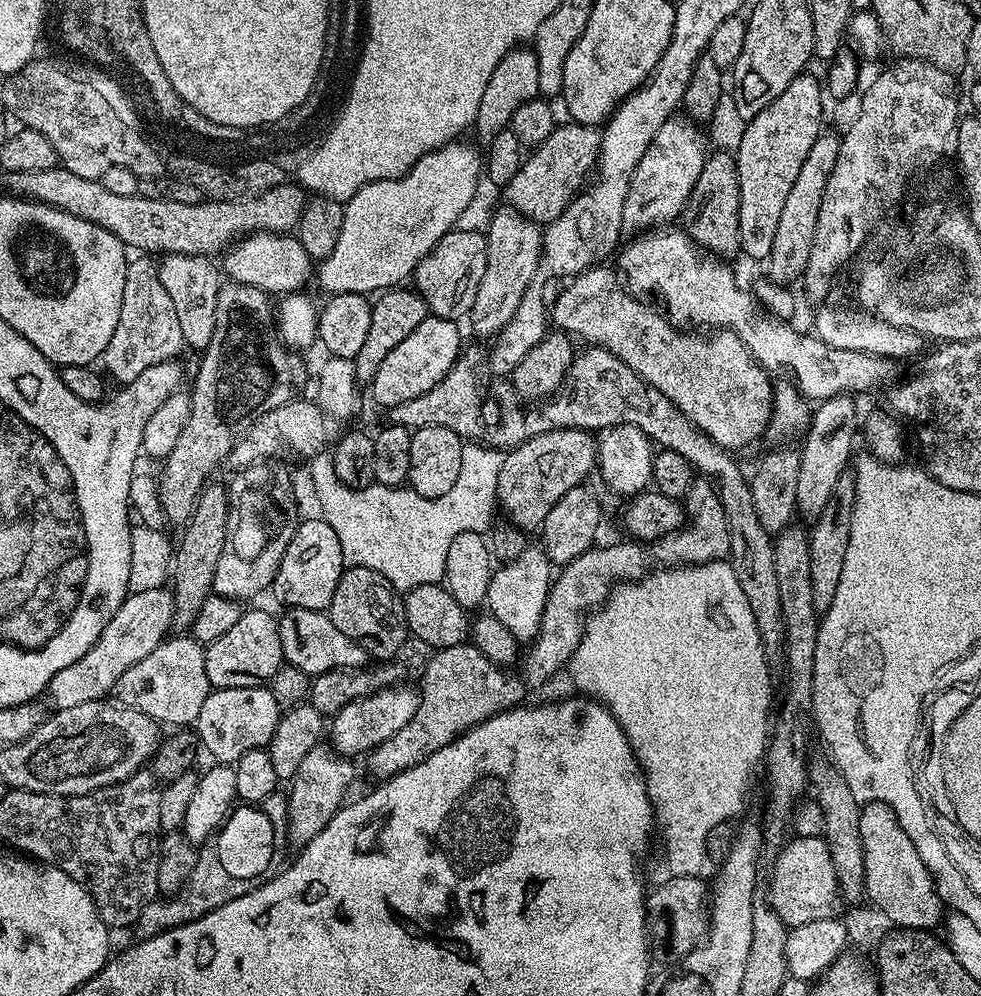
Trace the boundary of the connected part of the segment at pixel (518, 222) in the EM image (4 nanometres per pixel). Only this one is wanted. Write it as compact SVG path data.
M503 210L486 227L486 274L482 274L482 282L478 286L478 294L474 294L474 306L470 313L472 328L480 336L495 338L500 335L505 326L514 318L518 310L518 302L522 302L522 294L533 287L536 271L542 268L542 228L541 225L527 220L521 212Z

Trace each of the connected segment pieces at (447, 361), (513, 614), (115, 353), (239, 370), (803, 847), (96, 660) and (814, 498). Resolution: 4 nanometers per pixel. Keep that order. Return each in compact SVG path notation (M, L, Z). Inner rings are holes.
M429 314L407 338L402 338L402 342L390 350L390 354L386 354L382 366L378 366L370 382L373 402L390 410L402 402L410 402L410 398L422 398L426 390L434 390L461 359L460 327L455 320Z
M529 546L522 554L518 554L518 558L514 558L514 562L500 564L493 571L486 601L487 611L498 618L498 622L502 622L510 634L514 634L516 641L531 642L540 632L542 614L553 579L554 565L543 547Z
M152 258L129 259L126 290L122 290L122 314L118 314L114 338L110 338L102 357L102 364L108 367L107 375L120 380L121 385L129 384L138 378L138 374L142 374L142 370L179 357L180 348L184 347L178 314L174 314L174 302L160 281L157 261Z
M228 282L223 285L218 294L218 314L214 318L214 330L212 337L208 343L208 347L203 349L200 360L200 373L196 376L196 381L190 387L190 395L192 397L192 413L190 418L186 418L186 426L182 429L182 438L178 438L178 442L174 442L174 450L170 450L168 456L163 457L164 473L160 472L158 476L159 490L161 498L161 510L165 512L165 518L172 524L177 526L183 525L192 517L192 512L196 508L196 500L200 496L200 492L204 488L208 476L215 470L219 464L223 465L227 461L228 456L232 453L232 448L236 441L243 436L244 431L251 426L258 418L262 418L266 414L270 414L270 410L278 410L278 406L282 406L286 402L297 399L301 395L300 387L304 384L304 364L299 360L297 353L289 348L278 335L278 320L274 315L274 300L269 293L264 292L261 288L255 288L253 284L241 284L239 282Z
M823 835L804 836L801 840L789 839L779 849L776 865L772 868L772 881L768 884L767 903L782 918L789 929L837 915L836 907L842 904L838 878L834 870L832 854Z
M167 587L129 592L122 606L118 606L114 618L106 622L106 630L102 630L98 642L94 642L94 646L90 646L90 650L86 650L78 662L70 662L66 670L58 670L58 674L54 674L46 689L46 696L52 699L51 707L59 710L82 706L82 702L103 701L107 697L104 695L115 689L122 674L126 674L134 662L142 662L146 654L164 643L173 631L172 619L175 613L174 598Z
M851 395L831 396L829 400L819 401L815 405L812 413L812 420L808 424L807 432L803 433L802 441L804 445L799 445L800 465L798 466L798 498L796 499L796 511L799 519L814 522L818 518L818 514L822 514L822 510L826 506L826 502L830 502L830 498L834 494L834 486L838 486L838 478L845 475L847 466L854 456L854 447L852 443L858 440L858 420L856 424L856 404Z

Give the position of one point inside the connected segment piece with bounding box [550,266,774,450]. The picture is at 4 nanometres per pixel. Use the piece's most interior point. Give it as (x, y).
(715, 380)

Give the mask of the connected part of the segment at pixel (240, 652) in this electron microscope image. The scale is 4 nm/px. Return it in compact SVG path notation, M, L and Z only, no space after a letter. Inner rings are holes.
M260 608L254 609L253 612L241 611L238 622L234 622L234 626L230 626L230 630L222 634L222 638L205 647L204 657L206 658L206 678L213 689L259 688L267 685L275 672L285 663L277 617L275 615L272 617L270 613L263 612Z

